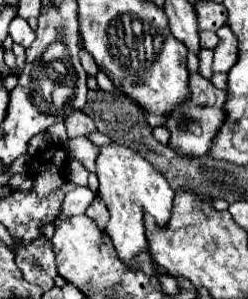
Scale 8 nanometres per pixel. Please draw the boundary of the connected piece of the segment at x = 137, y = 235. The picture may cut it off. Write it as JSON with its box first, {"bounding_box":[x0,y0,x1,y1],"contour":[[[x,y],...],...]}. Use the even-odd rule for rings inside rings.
{"bounding_box":[96,143,174,273],"contour":[[[108,143],[100,147],[96,157],[96,175],[100,181],[100,199],[106,203],[110,211],[110,221],[106,225],[106,233],[114,241],[118,257],[128,267],[138,267],[144,273],[152,273],[152,261],[148,257],[148,241],[144,235],[144,211],[148,211],[158,225],[166,225],[170,219],[170,209],[174,201],[174,189],[168,185],[164,175],[156,171],[142,155],[132,151],[120,143]]]}

